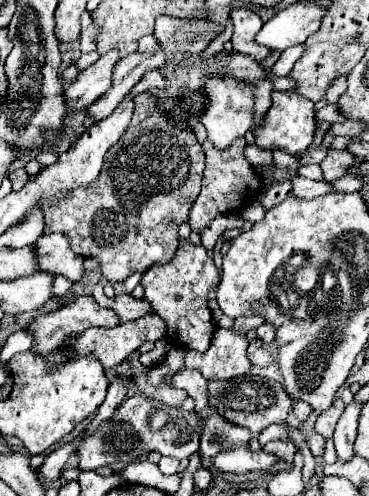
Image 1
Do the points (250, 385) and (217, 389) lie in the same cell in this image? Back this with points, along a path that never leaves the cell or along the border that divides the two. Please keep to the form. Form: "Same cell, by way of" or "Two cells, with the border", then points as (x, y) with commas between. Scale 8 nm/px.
Same cell, by way of (234, 386)

